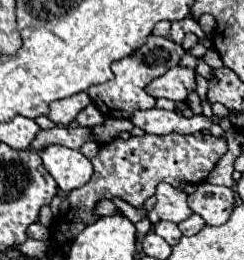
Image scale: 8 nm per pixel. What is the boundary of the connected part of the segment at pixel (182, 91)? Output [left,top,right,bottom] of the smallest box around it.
[147,66,197,100]

